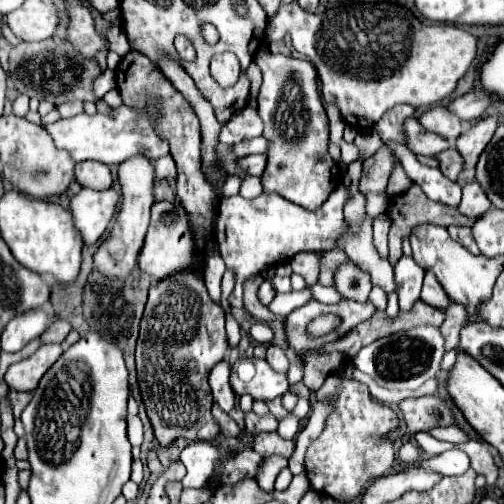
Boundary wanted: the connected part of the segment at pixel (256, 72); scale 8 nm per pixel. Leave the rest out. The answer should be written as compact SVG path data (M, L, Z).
M256 59L250 63L250 69L248 69L248 77L250 77L250 81L252 81L252 85L250 85L250 101L248 101L248 105L256 107L258 89L260 89L260 83L262 83L262 73L260 73L260 69L258 69L258 65L256 65Z

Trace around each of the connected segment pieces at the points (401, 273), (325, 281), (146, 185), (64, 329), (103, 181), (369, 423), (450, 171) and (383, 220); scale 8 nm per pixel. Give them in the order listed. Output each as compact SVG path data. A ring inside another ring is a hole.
M402 255L394 267L394 277L396 277L396 293L400 297L400 307L410 309L410 305L418 299L418 293L422 289L424 269L412 257Z
M338 249L320 253L320 285L332 285L332 273L336 269L336 261L344 261L344 255Z
M134 157L132 161L124 161L118 169L118 179L122 185L122 201L118 219L110 231L110 235L100 243L94 253L94 267L108 279L128 279L132 269L138 265L138 255L146 237L146 229L150 223L150 207L154 203L152 187L154 187L154 173L152 165L146 157Z
M56 319L56 321L54 321L54 325L52 325L48 331L44 331L44 333L42 333L40 341L42 341L42 343L62 343L62 341L64 341L64 337L70 333L70 329L72 329L72 327L70 327L70 323Z
M80 161L76 165L76 177L82 187L90 189L110 189L112 185L112 173L108 165L100 161Z
M340 373L324 381L324 385L316 391L316 399L334 399L334 409L326 419L324 431L308 447L304 469L310 487L316 493L332 497L340 503L350 503L360 497L374 479L386 475L386 471L394 465L396 451L388 435L398 429L398 417L392 407L374 401L366 385Z
M446 149L444 153L440 153L436 157L440 161L440 171L448 177L448 179L458 179L458 175L464 169L464 159L456 149Z
M388 213L380 215L376 221L374 221L374 247L378 251L378 255L382 259L388 257L388 231L390 231L390 225L392 225L392 219Z

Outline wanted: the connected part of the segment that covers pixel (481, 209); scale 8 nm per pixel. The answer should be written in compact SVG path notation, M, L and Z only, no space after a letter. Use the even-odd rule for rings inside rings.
M470 181L462 187L462 201L458 205L458 209L462 213L466 213L468 217L480 217L490 209L490 199L486 197L484 189L480 187L478 181Z

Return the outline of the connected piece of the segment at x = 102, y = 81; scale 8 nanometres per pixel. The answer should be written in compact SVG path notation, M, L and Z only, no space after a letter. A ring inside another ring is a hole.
M106 69L104 73L100 73L94 83L92 83L92 89L94 89L94 97L96 99L102 99L110 89L116 87L116 77L114 77L114 71Z

